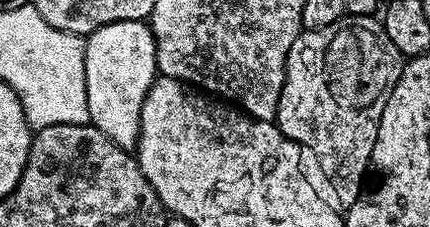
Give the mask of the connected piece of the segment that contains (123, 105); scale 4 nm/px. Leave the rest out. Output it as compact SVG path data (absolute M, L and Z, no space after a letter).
M116 21L85 36L84 77L88 93L90 123L122 150L133 152L138 145L140 113L148 89L159 74L156 41L149 22Z

